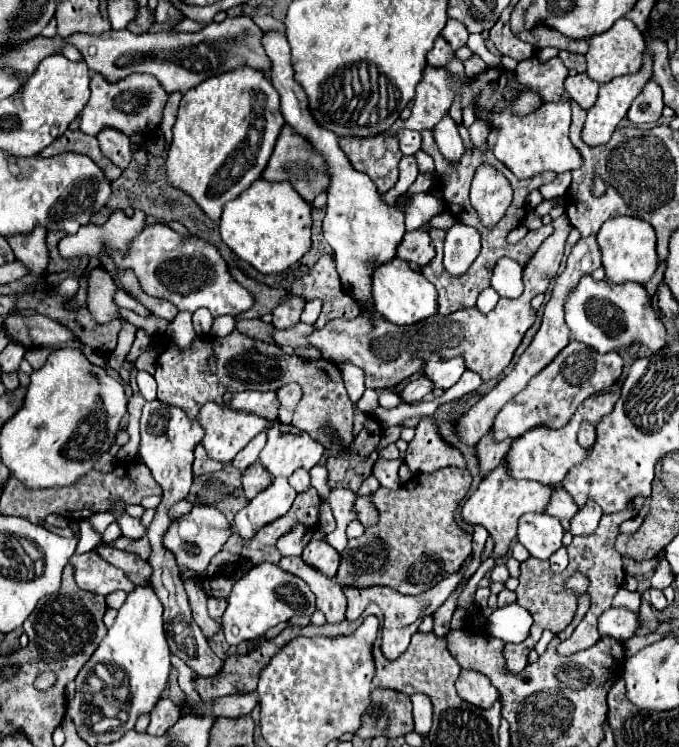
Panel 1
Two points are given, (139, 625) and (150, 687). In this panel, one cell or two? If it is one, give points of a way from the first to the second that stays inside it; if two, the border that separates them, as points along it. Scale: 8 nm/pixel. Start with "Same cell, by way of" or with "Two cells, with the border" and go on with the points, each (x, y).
Same cell, by way of (154, 675)

